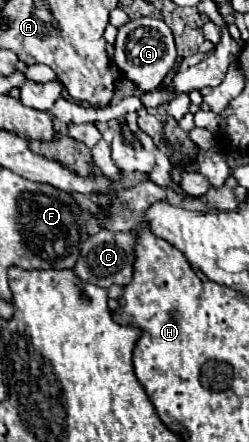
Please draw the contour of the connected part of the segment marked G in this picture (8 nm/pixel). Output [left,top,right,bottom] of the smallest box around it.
[113,17,177,93]

